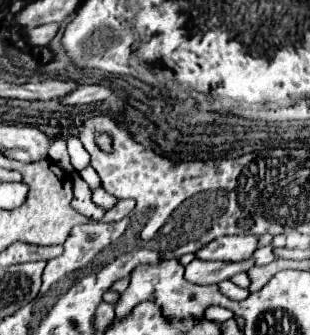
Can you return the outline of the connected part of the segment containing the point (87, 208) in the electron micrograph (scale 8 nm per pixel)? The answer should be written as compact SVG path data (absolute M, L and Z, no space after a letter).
M75 174L72 183L73 192L75 192L75 196L73 196L71 201L72 207L75 208L77 212L81 212L83 216L87 216L87 218L101 220L101 216L103 216L105 212L103 212L101 206L97 206L97 204L91 200L91 190L89 190L87 182L85 182L79 174Z

